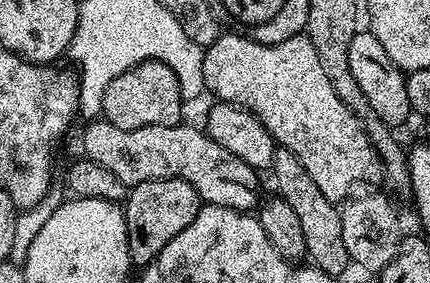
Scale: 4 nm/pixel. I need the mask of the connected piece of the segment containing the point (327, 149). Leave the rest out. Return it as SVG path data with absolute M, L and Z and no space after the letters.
M225 31L209 48L204 49L202 78L205 89L213 92L217 101L236 104L253 112L262 126L270 130L277 145L290 150L290 154L306 166L306 174L314 178L318 190L322 190L328 200L347 201L353 195L352 187L359 180L372 180L381 175L379 154L374 150L360 119L344 105L342 98L338 98L334 86L330 86L330 78L326 78L326 70L322 70L322 62L307 34L286 38L286 42L263 44L238 32Z

